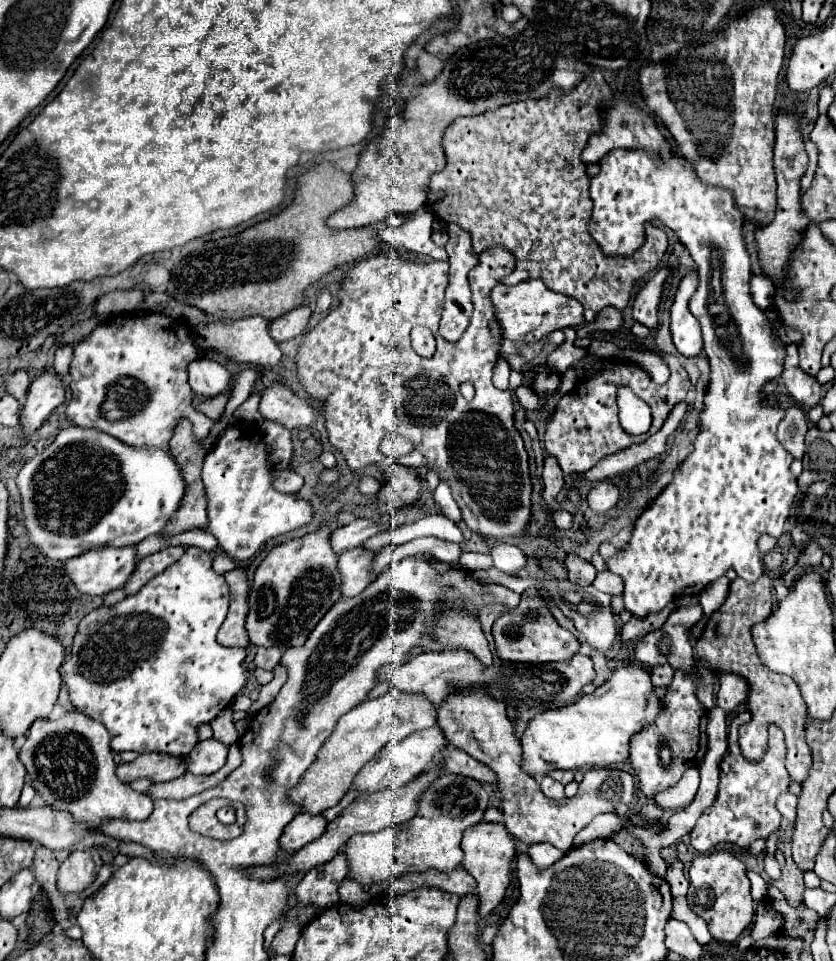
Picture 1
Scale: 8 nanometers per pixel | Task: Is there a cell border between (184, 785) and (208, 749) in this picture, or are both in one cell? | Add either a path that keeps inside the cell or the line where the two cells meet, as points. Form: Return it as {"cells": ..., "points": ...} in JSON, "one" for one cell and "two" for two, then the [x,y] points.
{"cells":"two","points":[[186,773],[193,773],[194,775],[214,774],[225,766],[228,760],[229,747]]}

